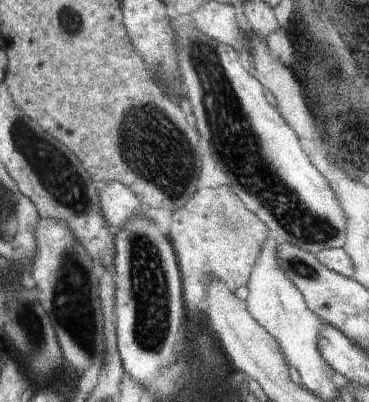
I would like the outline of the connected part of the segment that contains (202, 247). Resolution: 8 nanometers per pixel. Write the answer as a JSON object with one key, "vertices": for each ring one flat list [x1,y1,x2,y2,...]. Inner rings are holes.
{"vertices":[[225,185,216,189,204,188,197,190,196,194,193,195,187,203,185,203,181,208,175,210,172,216,172,222,169,226,169,236,172,236,173,244,178,254,178,260,180,261,180,269,184,274,184,299,185,304,189,307,190,314,197,314,198,310,204,312,207,292,206,286,211,279,219,279,220,281,223,281,227,285,227,288,233,292,238,286,243,286,248,283,255,261,259,256,263,241,270,236,268,230,269,228,265,226,265,223,261,222,261,220,259,220,259,218,257,218,257,216,255,216,255,214,253,214,250,210,247,210,245,205,241,202,241,200,239,200,239,198,237,198,237,195,230,189,230,187,226,187]]}

